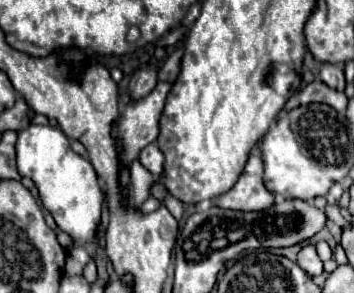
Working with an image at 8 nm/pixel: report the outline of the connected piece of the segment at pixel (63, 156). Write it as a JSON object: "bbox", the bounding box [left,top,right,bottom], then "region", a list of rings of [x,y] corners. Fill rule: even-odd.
{"bbox":[17,125,103,245],"region":[[[29,125],[19,131],[17,137],[17,171],[23,177],[31,177],[41,205],[53,215],[57,227],[73,237],[73,241],[81,245],[89,245],[93,241],[93,233],[101,219],[101,203],[103,191],[97,181],[97,173],[93,165],[77,155],[71,149],[67,135],[53,125]]]}

